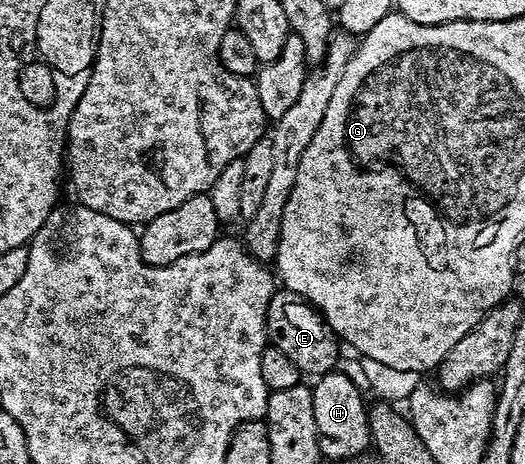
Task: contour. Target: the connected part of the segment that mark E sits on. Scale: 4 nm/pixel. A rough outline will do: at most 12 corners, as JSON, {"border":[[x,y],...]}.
{"border":[[275,289],[269,345],[303,376],[331,373],[339,339],[304,296]]}

